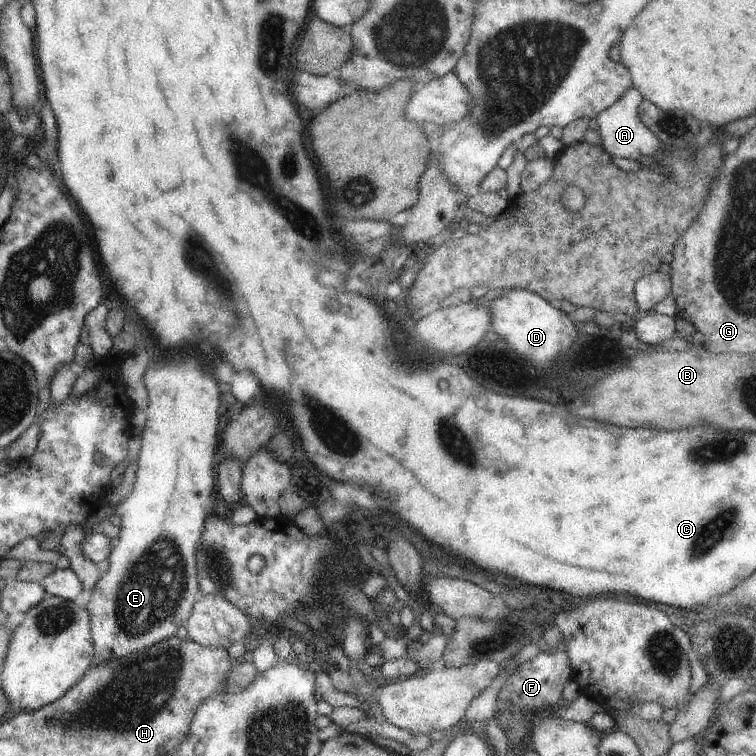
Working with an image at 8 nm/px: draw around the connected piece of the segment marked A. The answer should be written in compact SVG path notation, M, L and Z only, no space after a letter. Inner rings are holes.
M634 87L629 88L609 108L596 116L599 143L602 149L611 157L630 158L638 161L642 156L659 156L663 152L663 143L653 136L653 133L639 120L637 108L643 100L640 92Z

